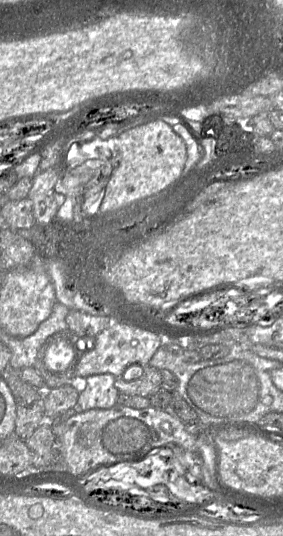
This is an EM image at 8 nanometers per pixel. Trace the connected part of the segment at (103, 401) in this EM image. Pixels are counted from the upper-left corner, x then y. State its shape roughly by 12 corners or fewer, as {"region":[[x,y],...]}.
{"region":[[109,373],[81,380],[75,412],[112,408],[120,393]]}

